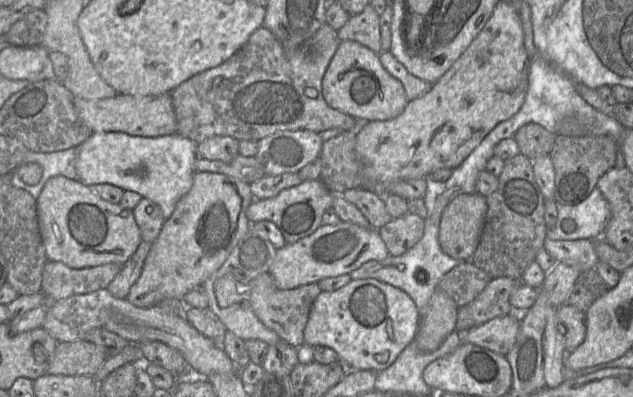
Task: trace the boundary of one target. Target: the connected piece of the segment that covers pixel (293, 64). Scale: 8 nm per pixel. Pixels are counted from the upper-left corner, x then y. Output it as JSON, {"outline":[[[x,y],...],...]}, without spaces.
{"outline":[[[326,23],[301,43],[282,43],[262,25],[229,59],[194,75],[169,93],[176,117],[175,134],[198,144],[214,136],[260,141],[278,131],[310,130],[319,133],[333,128],[356,131],[358,120],[330,107],[322,94],[323,76],[340,42],[337,31]]]}

